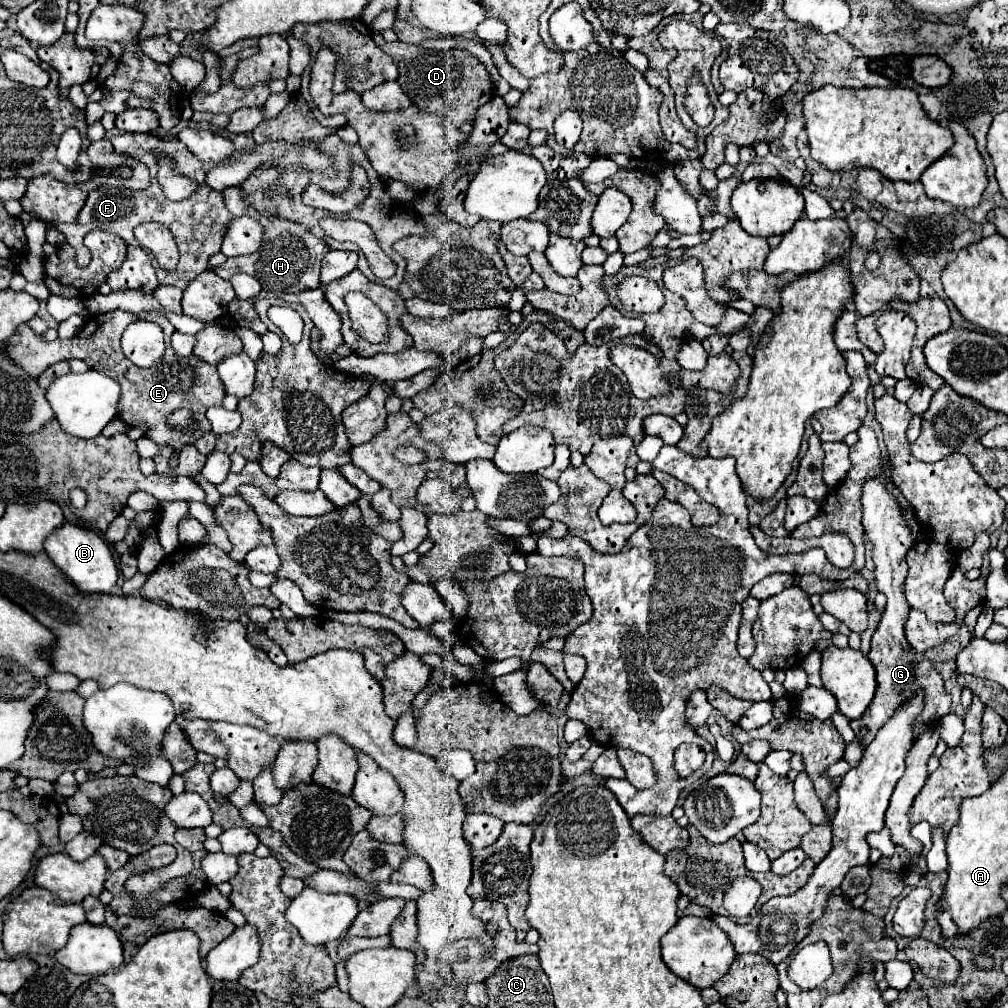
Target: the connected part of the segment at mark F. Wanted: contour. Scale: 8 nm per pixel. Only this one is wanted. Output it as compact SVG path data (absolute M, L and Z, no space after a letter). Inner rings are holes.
M151 178L151 186L145 190L101 186L101 188L95 188L93 192L89 192L87 202L79 212L77 224L49 224L49 222L45 222L45 224L47 224L47 230L57 228L59 232L65 234L67 242L77 250L79 264L85 266L85 264L89 264L89 254L87 254L87 248L83 246L83 238L91 230L107 230L107 232L121 236L127 244L133 244L135 242L133 228L135 226L139 226L143 222L161 222L171 230L181 258L179 258L179 264L173 272L161 270L161 274L157 274L157 278L161 284L177 286L177 288L185 290L189 286L189 282L195 276L199 276L199 272L205 272L203 268L207 268L209 256L219 252L221 240L223 240L227 226L231 222L229 218L233 218L229 214L229 210L225 208L223 196L219 192L209 190L205 186L205 182L197 182L195 178L191 178L191 180L197 184L197 192L193 192L193 196L179 200L179 202L173 202L167 196L163 196L163 190L161 190L161 184L157 182L157 178Z

